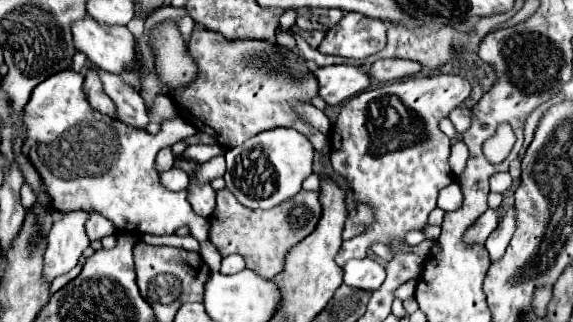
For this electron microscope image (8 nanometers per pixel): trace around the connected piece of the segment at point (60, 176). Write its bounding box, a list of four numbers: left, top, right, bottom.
[23,69,209,243]

